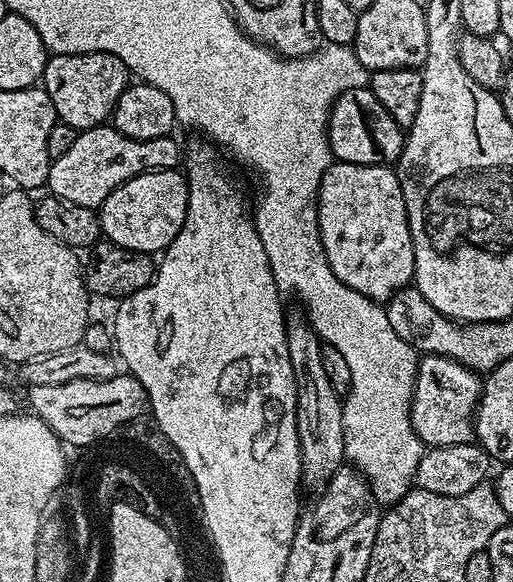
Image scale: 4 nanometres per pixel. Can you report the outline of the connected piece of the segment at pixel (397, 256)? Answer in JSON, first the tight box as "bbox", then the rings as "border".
{"bbox":[317,162,415,301],"border":[[[330,162],[317,190],[317,228],[335,277],[339,277],[343,285],[355,289],[355,293],[363,293],[374,301],[387,301],[395,292],[413,283],[415,249],[396,170],[385,165]]]}

